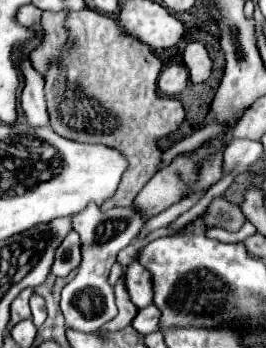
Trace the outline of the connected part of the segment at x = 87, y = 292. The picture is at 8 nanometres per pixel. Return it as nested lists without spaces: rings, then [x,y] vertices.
[[[91,204],[83,212],[79,212],[71,220],[71,224],[73,224],[73,230],[81,234],[83,262],[77,276],[63,288],[61,310],[65,314],[67,328],[97,332],[103,324],[115,318],[115,312],[117,312],[115,292],[113,292],[113,286],[107,282],[109,270],[117,260],[117,252],[137,238],[139,230],[143,228],[143,220],[139,218],[139,214],[135,214],[133,208],[111,208],[107,212],[101,212],[95,204]]]

